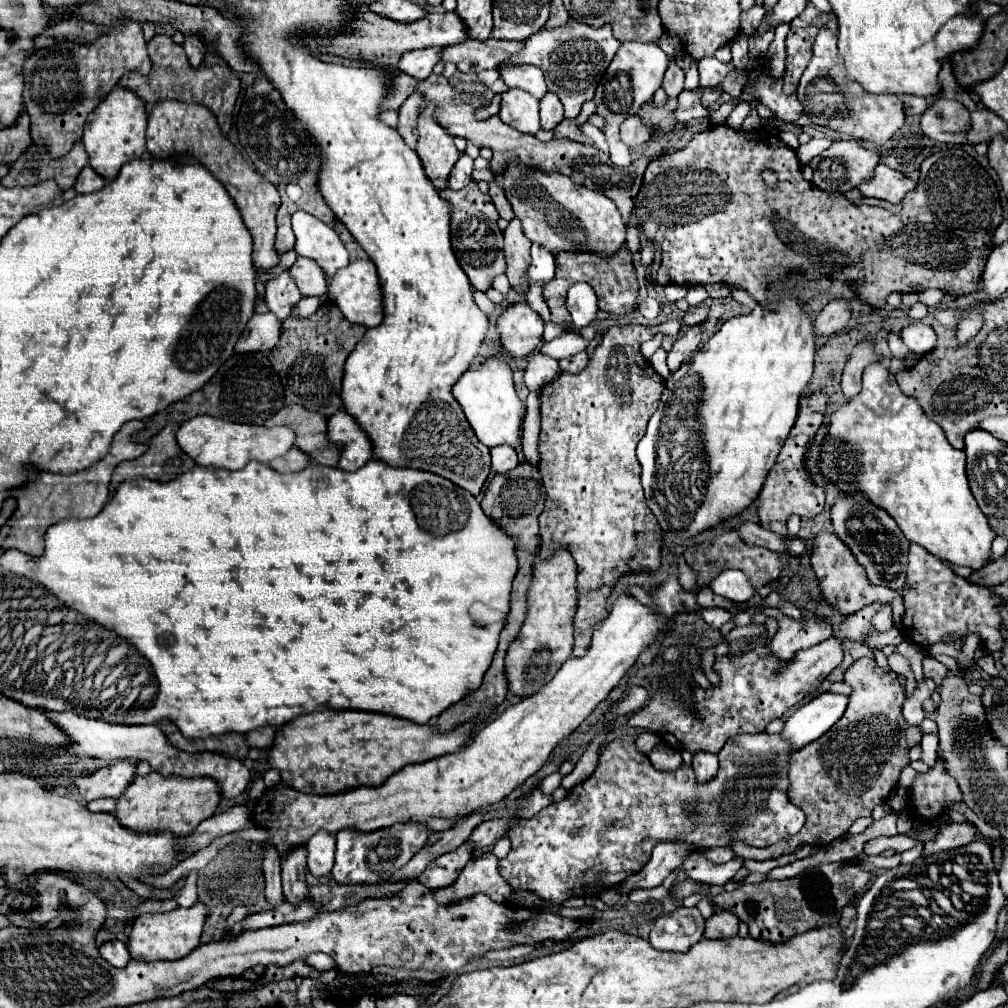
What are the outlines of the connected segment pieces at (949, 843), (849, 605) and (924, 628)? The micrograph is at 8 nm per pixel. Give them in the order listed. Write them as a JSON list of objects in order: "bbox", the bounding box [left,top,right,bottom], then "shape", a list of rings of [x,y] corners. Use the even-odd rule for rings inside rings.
[{"bbox":[921,823,975,855],"shape":[[[949,823],[937,833],[933,841],[923,845],[921,855],[933,855],[933,853],[957,849],[961,845],[971,843],[973,837],[975,837],[975,827],[971,823]]]},{"bbox":[811,531,895,615],"shape":[[[821,531],[813,543],[811,543],[811,567],[819,579],[819,587],[821,593],[825,595],[827,603],[831,603],[833,607],[837,607],[837,611],[841,615],[851,615],[863,607],[867,607],[873,601],[893,601],[895,593],[887,587],[873,587],[873,583],[869,583],[869,579],[865,579],[865,569],[861,567],[861,563],[857,563],[855,555],[849,551],[849,547],[845,547],[845,543],[841,543],[841,539],[835,533],[829,531]]]},{"bbox":[901,543,1003,651],"shape":[[[917,543],[909,547],[909,563],[907,563],[907,579],[913,585],[905,591],[905,617],[901,625],[901,633],[909,643],[915,643],[923,649],[933,647],[935,643],[955,643],[965,641],[967,635],[975,633],[981,637],[983,647],[991,651],[999,651],[1003,645],[999,625],[1001,617],[997,613],[999,597],[991,593],[991,589],[973,585],[963,577],[957,577],[941,559],[933,557],[927,549]]]}]

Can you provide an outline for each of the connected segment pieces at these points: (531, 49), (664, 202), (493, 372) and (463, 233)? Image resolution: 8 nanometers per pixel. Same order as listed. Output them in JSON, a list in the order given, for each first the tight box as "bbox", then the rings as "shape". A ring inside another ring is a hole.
[{"bbox":[505,19,621,119],"shape":[[[569,19],[565,25],[555,29],[541,29],[537,35],[531,35],[525,41],[525,47],[521,53],[509,57],[505,63],[521,65],[521,63],[533,63],[545,73],[545,81],[549,91],[557,93],[563,107],[565,117],[573,119],[579,115],[581,105],[589,99],[593,99],[597,83],[601,75],[605,75],[615,51],[619,49],[621,41],[613,35],[613,29],[609,25],[605,27],[589,27],[587,23],[577,23],[575,19]]]},{"bbox":[635,125,1003,307],"shape":[[[711,125],[701,133],[695,133],[693,138],[685,145],[684,148],[676,151],[673,155],[665,155],[665,157],[657,157],[649,163],[645,177],[643,177],[643,185],[639,189],[637,201],[635,201],[635,215],[637,221],[643,229],[643,235],[647,241],[651,241],[653,245],[657,245],[661,249],[661,267],[657,271],[657,285],[679,285],[685,289],[697,287],[697,285],[713,285],[713,283],[725,283],[725,285],[737,285],[745,291],[749,291],[749,295],[753,299],[757,299],[759,303],[765,303],[765,287],[775,281],[777,277],[783,277],[789,269],[791,271],[803,271],[809,273],[813,277],[817,275],[827,275],[827,277],[835,277],[835,279],[843,279],[843,281],[853,281],[859,293],[859,299],[869,303],[871,307],[885,307],[885,299],[889,293],[893,291],[901,291],[901,293],[919,293],[925,289],[941,289],[945,293],[951,295],[967,295],[977,291],[979,287],[979,279],[983,275],[987,257],[991,255],[991,237],[993,237],[993,229],[1003,221],[1003,209],[999,203],[999,191],[995,187],[995,181],[989,177],[989,173],[963,149],[951,149],[951,151],[941,151],[935,153],[931,157],[927,157],[921,163],[921,175],[917,181],[917,187],[909,191],[909,195],[905,195],[903,203],[901,203],[901,211],[899,213],[889,213],[883,207],[871,207],[871,205],[853,205],[847,201],[847,197],[843,193],[825,193],[819,187],[813,187],[813,183],[805,181],[801,175],[801,165],[799,159],[795,155],[795,151],[791,147],[785,147],[785,143],[779,143],[781,139],[773,133],[769,133],[767,129],[761,129],[761,133],[751,133],[751,139],[747,136],[747,131],[731,129],[727,125]],[[763,169],[773,169],[779,175],[779,185],[777,189],[769,189],[759,173]]]},{"bbox":[453,359,525,449],"shape":[[[487,359],[483,365],[465,371],[463,377],[453,385],[453,397],[463,407],[471,429],[483,445],[489,449],[497,445],[511,445],[513,449],[519,449],[525,405],[513,387],[511,367],[507,363]]]},{"bbox":[439,181,505,291],"shape":[[[471,181],[459,191],[443,189],[439,195],[453,205],[453,217],[451,217],[451,243],[453,251],[457,255],[459,265],[467,273],[471,285],[475,291],[487,291],[491,289],[491,283],[497,275],[505,273],[505,257],[503,257],[503,233],[497,227],[499,213],[487,193],[481,193],[477,187],[477,181]]]}]

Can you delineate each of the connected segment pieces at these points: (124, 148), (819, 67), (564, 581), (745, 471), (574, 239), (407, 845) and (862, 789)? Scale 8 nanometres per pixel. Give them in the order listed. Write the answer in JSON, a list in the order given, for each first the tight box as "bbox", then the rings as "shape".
[{"bbox":[83,85,147,181],"shape":[[[117,85],[99,103],[99,107],[89,115],[83,133],[83,145],[89,153],[89,165],[107,181],[115,179],[123,163],[139,159],[145,153],[145,129],[147,129],[147,109],[145,101],[133,95],[129,89]]]},{"bbox":[797,29,905,145],"shape":[[[821,29],[815,37],[813,57],[801,75],[797,97],[803,105],[803,113],[807,113],[815,125],[823,125],[875,145],[883,145],[905,123],[905,107],[897,95],[867,93],[857,81],[847,77],[843,59],[837,51],[837,35],[829,29]]]},{"bbox":[505,547,577,697],"shape":[[[561,547],[561,551],[553,551],[549,559],[535,557],[531,583],[527,589],[527,619],[517,635],[517,639],[509,645],[505,657],[505,673],[509,681],[509,691],[513,695],[525,697],[537,693],[549,679],[553,679],[555,671],[571,657],[573,649],[573,615],[577,607],[577,567],[575,559]]]},{"bbox":[637,289,817,547],"shape":[[[799,289],[781,291],[781,295],[777,297],[775,309],[757,305],[749,315],[737,315],[737,317],[727,319],[721,325],[721,329],[705,343],[703,351],[699,351],[699,357],[695,355],[689,361],[689,365],[683,365],[683,369],[679,369],[677,373],[673,373],[673,379],[675,381],[683,379],[683,385],[667,385],[667,399],[663,399],[667,403],[661,403],[661,409],[657,409],[655,415],[649,419],[647,433],[645,433],[645,437],[637,445],[637,459],[641,463],[641,483],[643,483],[643,489],[645,489],[647,505],[653,511],[653,515],[657,517],[657,521],[659,521],[659,525],[663,529],[663,541],[665,541],[667,547],[679,545],[683,539],[687,539],[687,537],[703,531],[703,529],[709,529],[709,527],[717,525],[723,517],[737,515],[761,491],[761,485],[763,485],[769,469],[773,467],[775,457],[777,457],[779,449],[783,447],[783,441],[787,439],[787,435],[789,435],[789,431],[791,431],[791,427],[793,427],[793,423],[797,419],[799,401],[801,401],[801,397],[803,397],[803,393],[805,393],[805,389],[807,389],[807,385],[811,381],[811,375],[813,375],[813,359],[815,359],[815,353],[817,353],[815,321],[805,311],[805,303],[795,295],[795,291],[799,291]]]},{"bbox":[501,163,627,257],"shape":[[[513,163],[505,171],[501,187],[523,223],[523,233],[551,253],[587,251],[601,257],[613,257],[627,243],[627,225],[615,203],[597,191],[575,185],[563,175],[545,175]]]},{"bbox":[333,821,433,883],"shape":[[[401,821],[391,827],[383,827],[377,831],[357,831],[357,829],[341,829],[337,831],[337,851],[333,865],[333,879],[337,883],[377,883],[389,879],[399,867],[403,867],[417,851],[427,845],[427,839],[433,831],[427,823],[417,821]]]},{"bbox":[733,657,921,861],"shape":[[[869,657],[855,661],[843,675],[843,681],[851,687],[845,715],[815,743],[793,751],[789,759],[789,789],[787,797],[793,805],[805,813],[805,829],[793,839],[785,839],[771,847],[749,847],[733,839],[733,853],[763,861],[777,859],[793,853],[801,845],[823,847],[843,837],[851,823],[859,817],[869,817],[877,805],[883,805],[897,785],[899,771],[909,763],[909,749],[921,741],[919,727],[899,729],[897,719],[905,701],[905,689],[899,685],[897,675],[883,673]]]}]

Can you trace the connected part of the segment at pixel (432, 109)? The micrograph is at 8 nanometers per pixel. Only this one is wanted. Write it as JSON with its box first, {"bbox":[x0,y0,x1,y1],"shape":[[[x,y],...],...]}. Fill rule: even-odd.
{"bbox":[415,103,459,189],"shape":[[[427,103],[423,113],[419,115],[419,139],[415,151],[425,167],[427,177],[437,189],[443,189],[447,187],[451,167],[459,159],[459,151],[453,143],[453,137],[437,123],[437,109],[437,103]]]}

